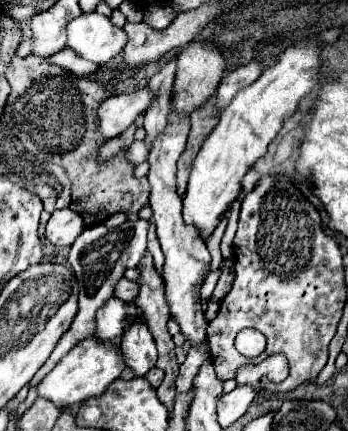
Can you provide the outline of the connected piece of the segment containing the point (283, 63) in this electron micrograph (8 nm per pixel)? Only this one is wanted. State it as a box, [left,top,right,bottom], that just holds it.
[184,38,318,242]

